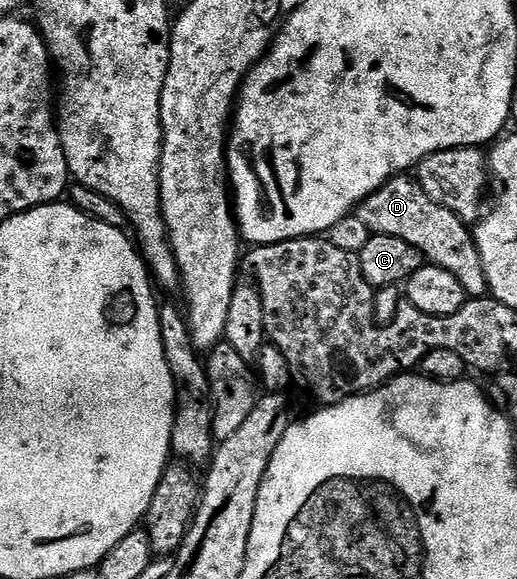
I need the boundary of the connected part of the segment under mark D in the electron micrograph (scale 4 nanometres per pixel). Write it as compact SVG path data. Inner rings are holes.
M397 177L384 183L374 194L360 202L355 215L360 218L362 225L366 225L369 233L402 237L402 241L421 251L431 266L446 269L446 273L454 273L470 297L487 296L488 282L482 269L482 259L476 254L476 241L469 224L425 195L419 182L409 179Z

